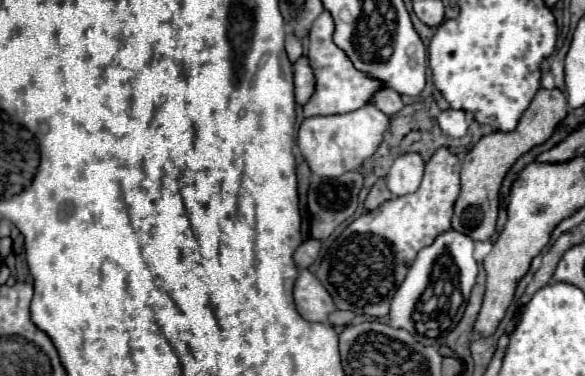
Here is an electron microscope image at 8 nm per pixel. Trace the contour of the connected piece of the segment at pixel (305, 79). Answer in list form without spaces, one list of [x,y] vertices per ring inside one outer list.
[[[300,57],[294,63],[294,97],[298,105],[304,105],[314,91],[314,79],[312,69],[308,67],[308,59]]]

